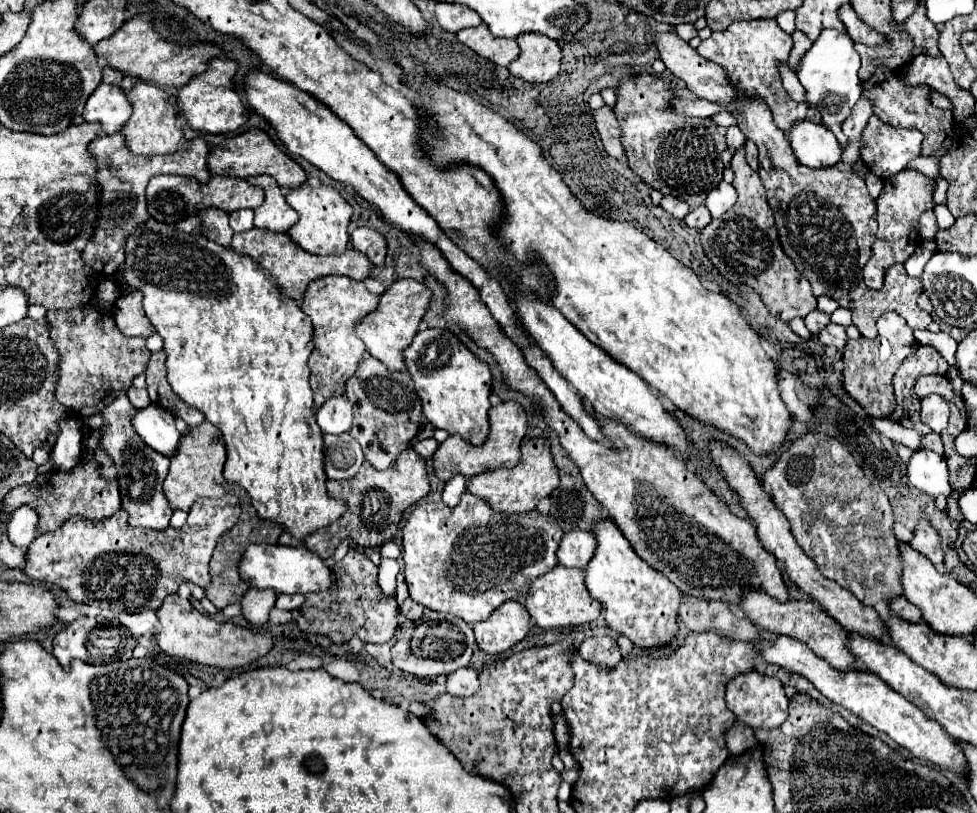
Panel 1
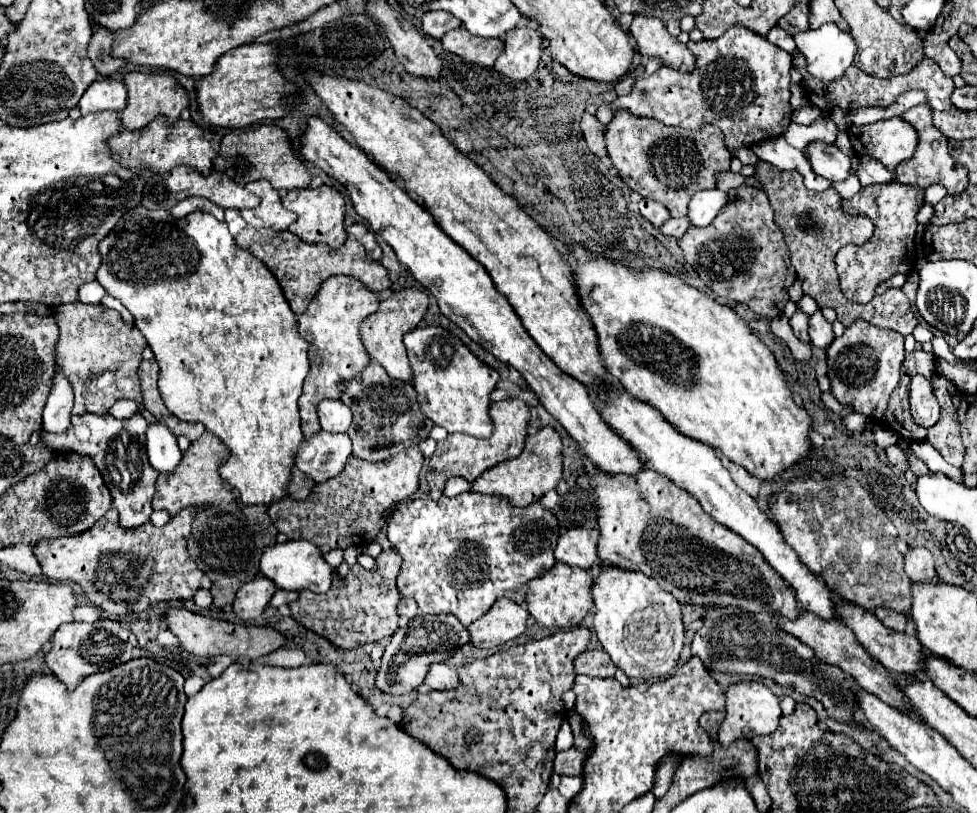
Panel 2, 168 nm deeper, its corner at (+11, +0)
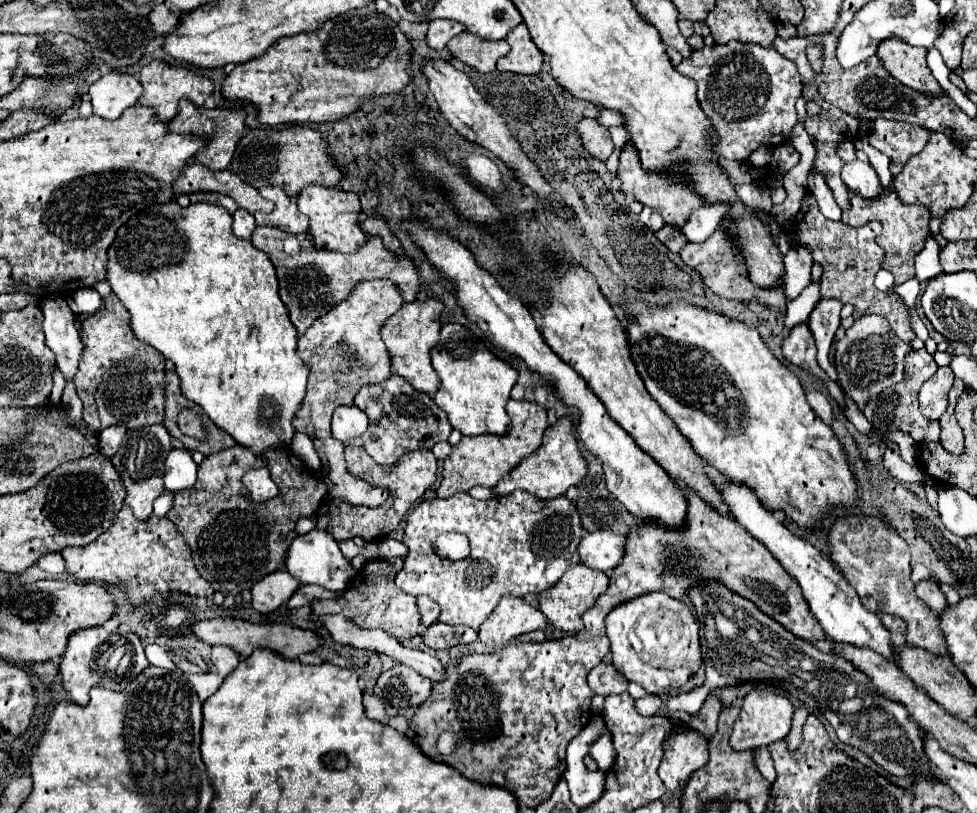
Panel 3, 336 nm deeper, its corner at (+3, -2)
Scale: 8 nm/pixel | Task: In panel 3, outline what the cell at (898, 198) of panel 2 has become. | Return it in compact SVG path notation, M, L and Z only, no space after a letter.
M887 190L879 200L867 200L867 198L853 194L851 196L851 212L843 212L843 222L853 226L853 228L859 228L871 220L879 220L883 226L883 232L877 236L877 244L885 250L883 268L895 276L897 284L907 282L909 278L915 276L913 260L923 250L925 240L931 234L927 208L911 208L909 204L903 204L899 200L899 196L891 190Z

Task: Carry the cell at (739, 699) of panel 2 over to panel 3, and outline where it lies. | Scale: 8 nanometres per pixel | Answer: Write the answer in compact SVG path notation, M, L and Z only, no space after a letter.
M753 690L745 696L743 706L741 706L741 714L735 722L733 734L731 734L731 746L735 750L753 750L759 746L767 746L775 740L783 740L789 730L791 730L791 718L793 718L793 704L779 694L767 692L767 690Z

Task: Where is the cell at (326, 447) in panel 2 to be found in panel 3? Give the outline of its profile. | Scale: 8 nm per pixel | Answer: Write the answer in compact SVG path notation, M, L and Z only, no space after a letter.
M295 430L295 432L293 432L293 440L291 440L291 450L293 450L293 454L299 456L309 468L313 468L313 470L319 470L319 468L321 468L319 456L317 456L317 452L315 452L315 448L313 448L313 444L311 444L311 440L309 440L307 434L301 434L301 432Z

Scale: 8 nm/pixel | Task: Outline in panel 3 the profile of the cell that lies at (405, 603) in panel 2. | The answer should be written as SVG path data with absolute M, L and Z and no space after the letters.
M419 596L417 598L417 604L419 604L419 614L421 614L421 624L423 626L431 626L439 620L439 604L435 604L431 598L427 596Z

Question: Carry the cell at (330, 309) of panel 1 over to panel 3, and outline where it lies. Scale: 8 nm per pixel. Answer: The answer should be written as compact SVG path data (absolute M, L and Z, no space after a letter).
M389 280L359 282L343 304L315 320L297 342L297 356L309 366L309 382L307 394L297 408L297 416L293 418L293 426L311 436L321 458L321 470L329 484L329 494L351 506L377 508L387 500L389 490L371 486L349 474L343 460L343 442L337 442L331 436L331 414L341 404L353 404L353 398L361 386L381 384L391 376L391 356L379 332L385 320L391 318L403 304L405 300L401 298L399 288Z

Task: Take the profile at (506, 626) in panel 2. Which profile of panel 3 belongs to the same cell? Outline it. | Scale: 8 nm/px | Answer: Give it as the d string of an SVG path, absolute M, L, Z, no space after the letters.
M503 596L491 616L479 628L479 640L491 648L505 646L511 638L547 626L541 610L517 596Z

